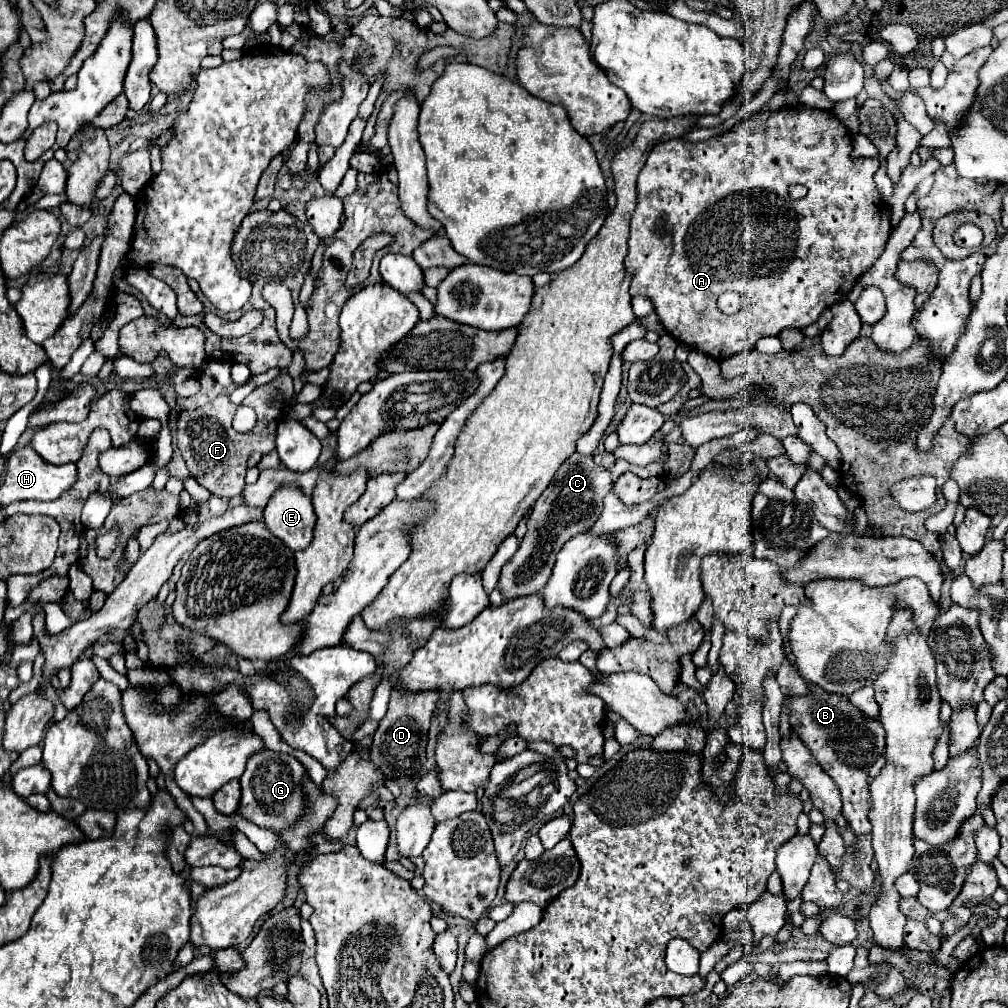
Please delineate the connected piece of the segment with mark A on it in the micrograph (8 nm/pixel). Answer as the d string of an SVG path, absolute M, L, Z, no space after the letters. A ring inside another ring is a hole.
M788 106L784 110L772 112L766 126L752 128L750 120L736 124L730 132L722 136L714 136L704 142L686 142L684 138L658 142L638 176L638 206L634 210L634 218L630 222L630 240L628 240L628 256L626 256L626 274L630 276L630 294L632 296L648 296L656 308L656 314L666 328L666 332L684 342L694 350L702 350L704 354L724 360L734 354L746 352L754 348L754 344L764 336L776 336L784 328L806 328L818 320L824 308L844 300L852 290L852 284L858 280L862 272L872 268L874 260L878 260L884 252L884 246L890 238L890 212L882 202L882 196L874 184L874 172L878 170L880 162L876 158L856 158L852 154L852 138L850 130L828 110L808 108L808 106ZM792 184L806 184L808 194L802 200L792 200L788 190ZM734 290L742 296L742 308L736 316L726 316L718 306L716 300L722 292Z

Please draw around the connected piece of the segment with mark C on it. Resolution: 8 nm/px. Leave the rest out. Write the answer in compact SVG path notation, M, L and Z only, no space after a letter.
M574 452L556 472L550 486L542 492L542 496L534 504L534 512L528 518L528 532L522 538L520 550L514 554L514 558L502 568L500 574L500 590L504 594L504 600L516 598L516 596L528 596L538 594L544 584L550 578L550 572L556 562L558 550L570 540L572 536L586 532L602 514L602 500L612 490L614 480L622 474L622 466L616 474L616 470L606 470L594 464L592 456L584 456Z

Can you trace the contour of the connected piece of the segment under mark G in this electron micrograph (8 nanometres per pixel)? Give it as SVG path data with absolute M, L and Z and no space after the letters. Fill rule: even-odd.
M270 748L258 750L258 754L252 754L248 758L246 770L240 776L242 798L236 814L254 822L260 828L270 828L276 834L288 830L302 820L302 814L306 814L306 796L302 792L302 780L306 778L306 768L292 754L274 752Z

